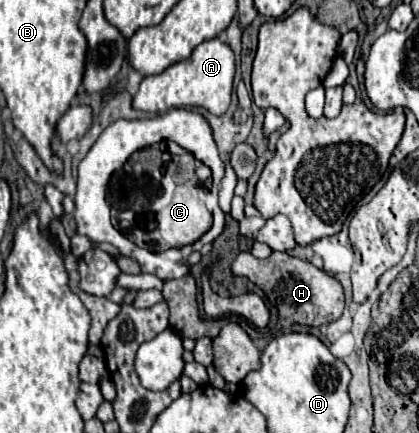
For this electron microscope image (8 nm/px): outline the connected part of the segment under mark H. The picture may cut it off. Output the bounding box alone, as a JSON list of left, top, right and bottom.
[232,251,344,327]

